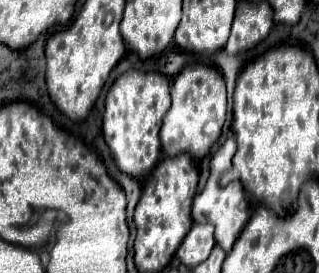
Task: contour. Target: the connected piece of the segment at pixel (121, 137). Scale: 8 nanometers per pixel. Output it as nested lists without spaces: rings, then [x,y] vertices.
[[[129,69],[119,75],[111,85],[105,99],[105,115],[103,115],[103,137],[111,149],[113,159],[119,169],[133,177],[145,177],[161,157],[159,129],[165,113],[171,107],[169,97],[169,79],[157,71],[145,73],[137,69]]]

